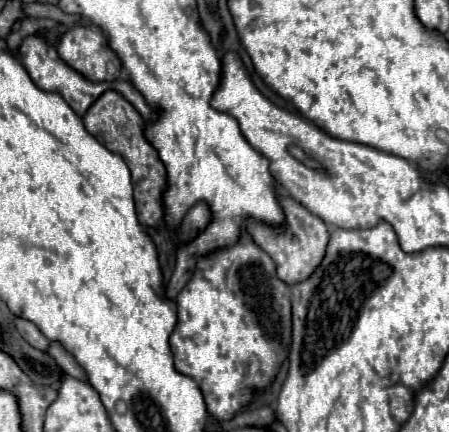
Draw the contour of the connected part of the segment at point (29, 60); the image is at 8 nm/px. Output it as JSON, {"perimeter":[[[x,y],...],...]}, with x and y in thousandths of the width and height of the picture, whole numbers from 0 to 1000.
{"perimeter":[[[62,83],[49,106],[45,106],[45,134],[49,134],[49,148],[53,157],[62,162],[67,181],[76,185],[76,194],[94,208],[111,208],[111,213],[129,213],[151,241],[156,250],[174,264],[174,269],[187,269],[192,255],[209,241],[209,231],[218,231],[218,222],[227,222],[232,213],[241,208],[258,208],[263,218],[272,218],[307,259],[312,269],[325,278],[325,282],[343,282],[352,273],[352,259],[325,241],[321,222],[294,199],[294,190],[285,185],[258,185],[258,190],[200,190],[200,185],[187,185],[187,176],[178,176],[169,162],[160,162],[151,148],[143,148],[125,120],[125,111],[116,111],[111,102],[102,102],[94,88],[85,83]]]}

